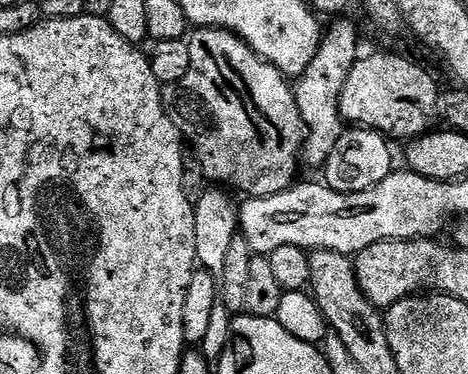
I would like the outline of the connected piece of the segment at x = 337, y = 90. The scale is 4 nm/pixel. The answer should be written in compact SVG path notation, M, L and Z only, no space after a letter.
M338 19L338 21L334 25L334 30L330 32L330 30L325 34L325 37L322 41L322 46L318 48L318 54L316 55L316 59L313 63L307 67L304 75L300 78L297 78L296 81L296 92L298 94L298 106L300 107L300 111L302 112L302 118L306 121L306 140L304 142L304 161L305 164L310 165L318 165L318 167L325 166L326 161L329 157L333 155L333 153L338 149L338 140L342 138L342 134L344 132L344 124L342 125L342 121L344 122L344 109L340 102L343 100L345 91L346 91L346 80L350 78L350 72L352 71L354 65L357 61L360 60L360 52L358 53L358 29L353 25L350 21L340 21L344 19Z

